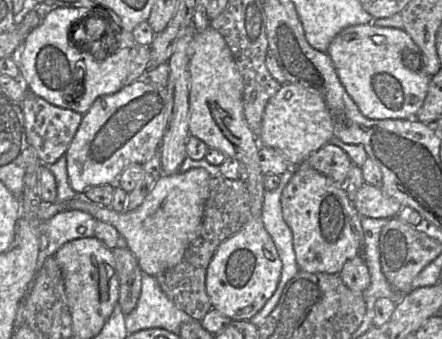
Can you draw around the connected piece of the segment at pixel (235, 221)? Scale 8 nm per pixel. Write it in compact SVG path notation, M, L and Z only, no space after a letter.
M212 176L199 235L187 248L180 263L156 276L166 296L194 320L200 322L213 308L206 291L206 272L211 259L218 246L237 233L249 217L250 196L246 184L240 179Z

